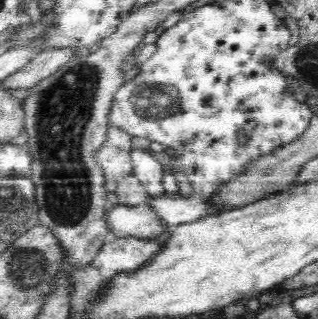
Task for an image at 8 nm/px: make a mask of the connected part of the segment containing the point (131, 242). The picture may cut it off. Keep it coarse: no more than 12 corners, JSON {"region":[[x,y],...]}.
{"region":[[109,239],[91,263],[104,277],[135,271],[157,240]]}

